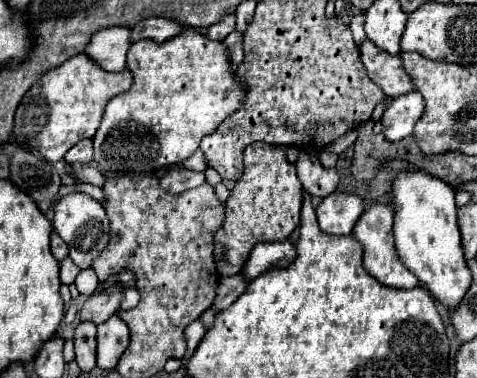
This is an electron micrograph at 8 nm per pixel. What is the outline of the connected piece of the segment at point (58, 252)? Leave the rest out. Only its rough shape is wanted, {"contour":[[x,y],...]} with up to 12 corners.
{"contour":[[57,233],[51,235],[51,253],[59,263],[67,257],[67,247]]}

